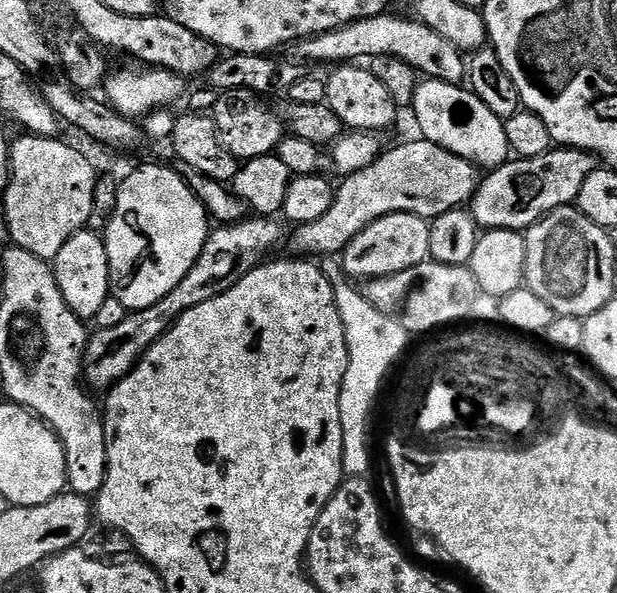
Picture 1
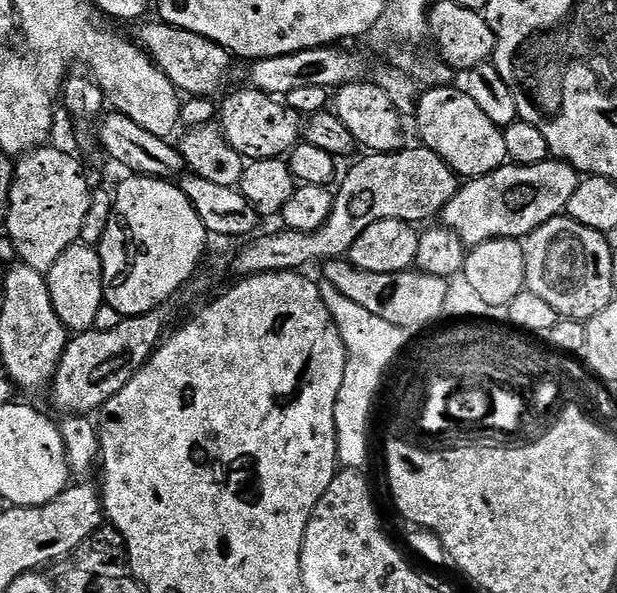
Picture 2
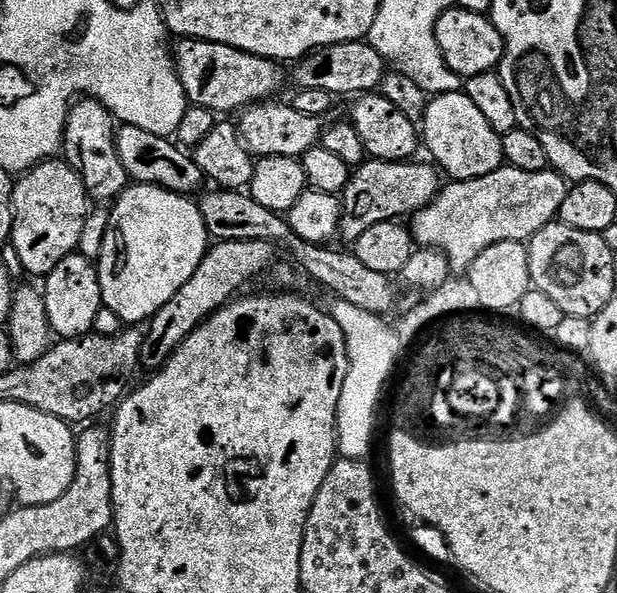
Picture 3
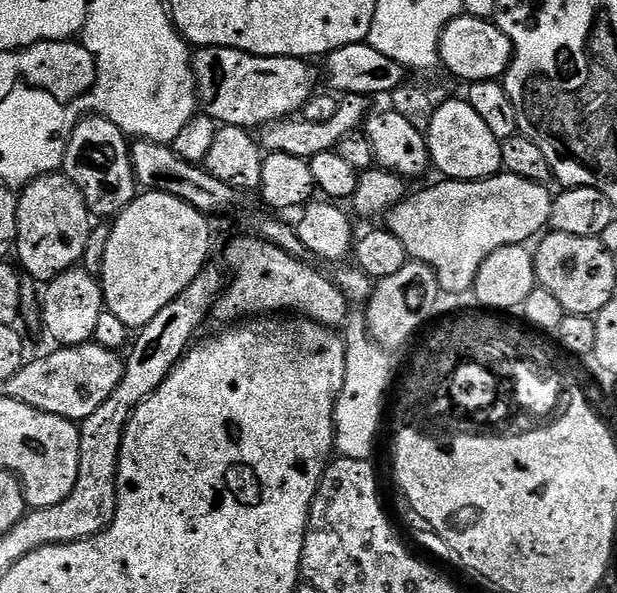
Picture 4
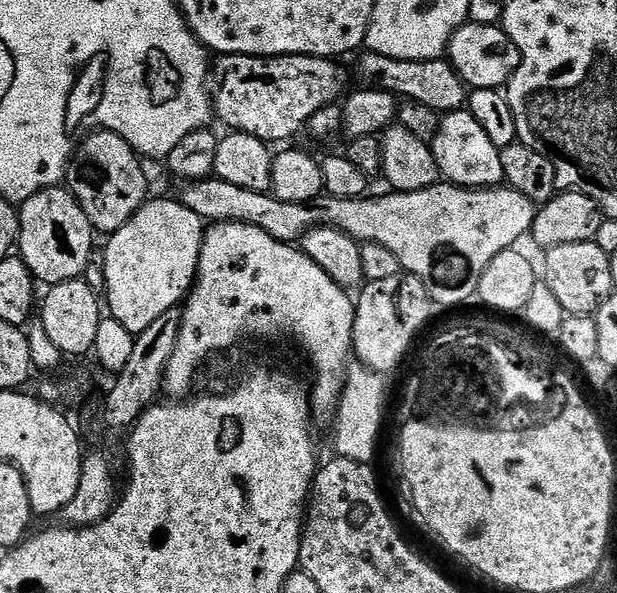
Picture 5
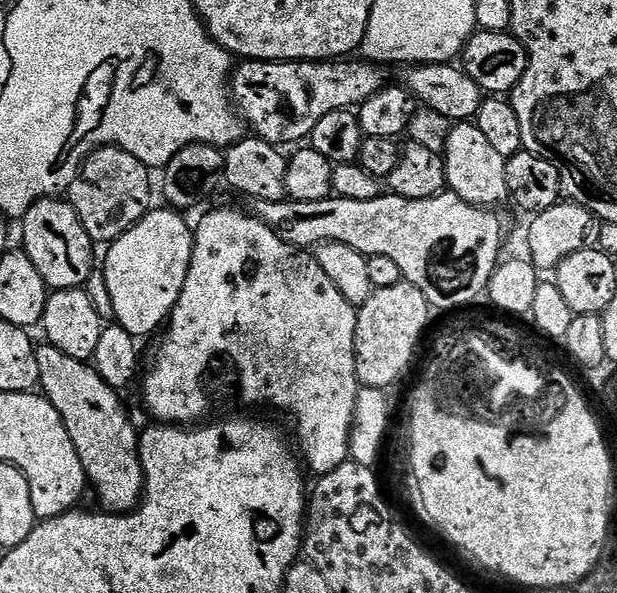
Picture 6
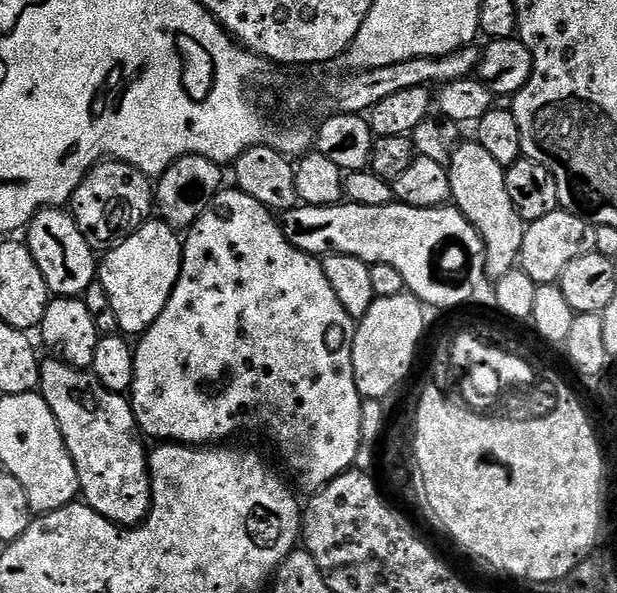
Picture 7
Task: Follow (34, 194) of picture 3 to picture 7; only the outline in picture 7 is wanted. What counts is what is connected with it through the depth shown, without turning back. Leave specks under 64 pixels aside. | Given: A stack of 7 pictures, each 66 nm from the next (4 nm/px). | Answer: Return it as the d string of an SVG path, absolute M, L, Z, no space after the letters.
M41 208L26 229L26 243L30 254L34 254L34 262L38 262L38 270L42 270L42 278L46 278L46 286L53 297L83 297L87 287L98 280L98 256L86 242L82 230L78 230L76 219L71 211L59 208Z

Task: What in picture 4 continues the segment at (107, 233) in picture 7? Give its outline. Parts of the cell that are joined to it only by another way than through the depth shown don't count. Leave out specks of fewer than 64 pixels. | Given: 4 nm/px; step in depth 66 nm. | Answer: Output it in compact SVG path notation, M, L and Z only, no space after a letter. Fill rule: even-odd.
M89 114L75 125L64 155L63 175L78 186L89 212L96 218L115 218L138 195L138 185L130 155L130 140L114 122ZM102 216L102 217L100 217Z

